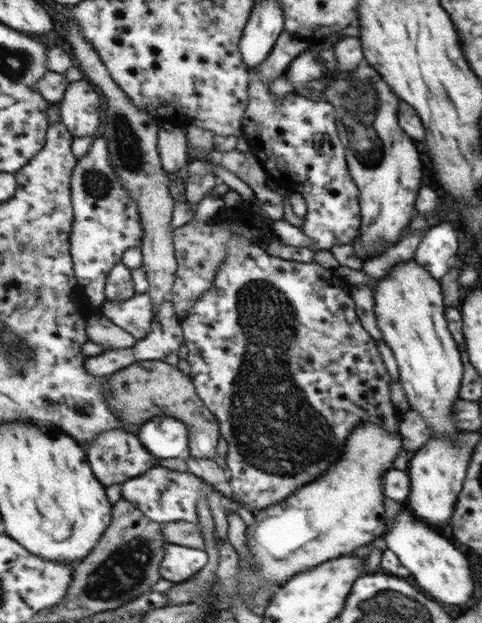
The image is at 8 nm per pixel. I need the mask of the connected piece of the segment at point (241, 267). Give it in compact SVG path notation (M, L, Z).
M226 225L232 231L232 242L229 243L229 256L215 278L215 286L205 291L201 300L192 308L192 314L181 322L184 343L189 349L186 360L190 364L190 376L195 382L196 391L205 406L215 415L220 424L220 432L227 441L228 451L226 453L227 468L231 472L229 484L231 484L231 495L237 502L244 502L252 508L264 509L265 507L280 503L283 499L297 491L295 488L315 480L321 472L325 472L331 464L341 460L347 440L355 431L357 426L365 421L384 426L388 431L396 433L398 430L399 418L395 416L395 408L391 404L389 394L389 374L387 365L383 364L379 356L380 349L375 346L369 332L361 326L355 302L347 292L347 281L334 269L325 270L317 263L294 262L293 260L282 260L270 256L266 250L258 246L251 246L244 237L244 227L241 225Z

